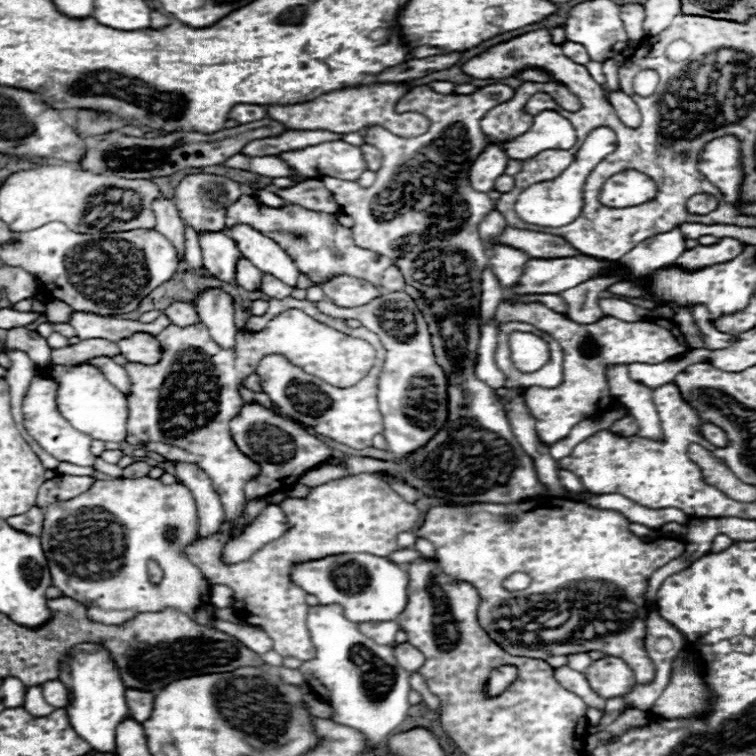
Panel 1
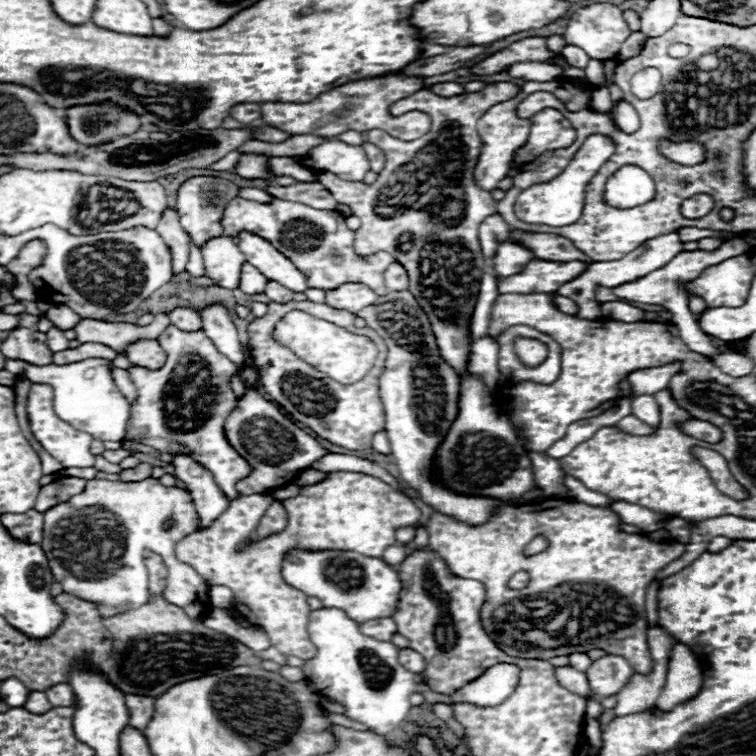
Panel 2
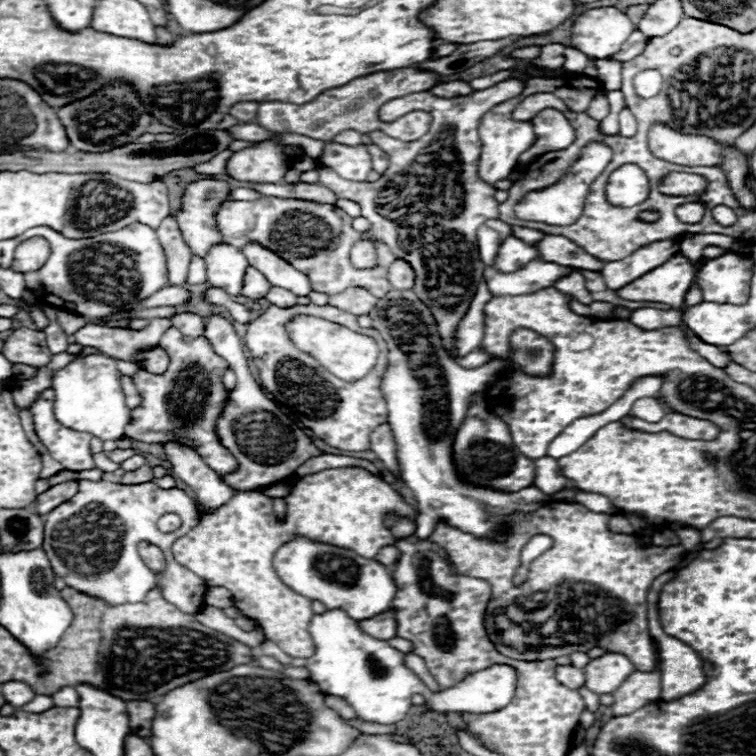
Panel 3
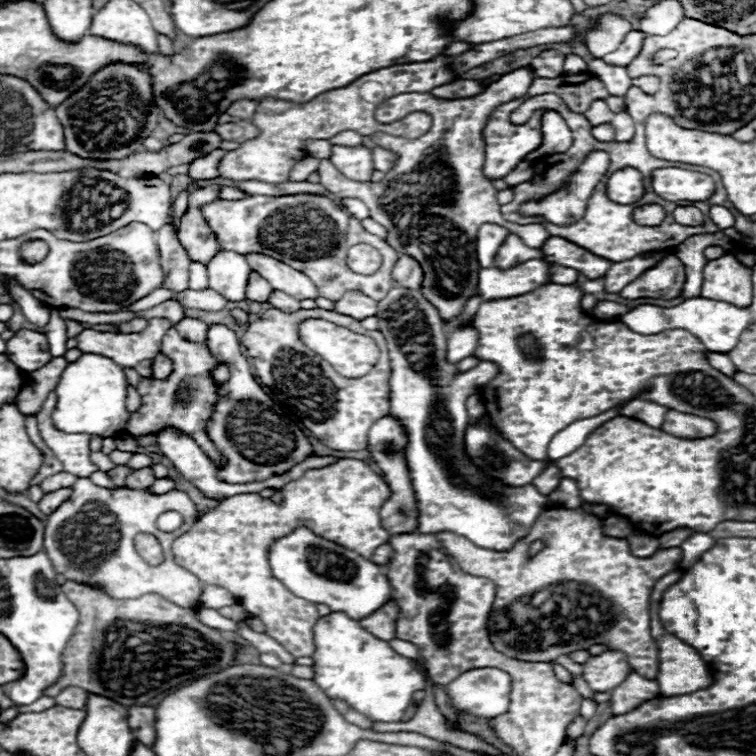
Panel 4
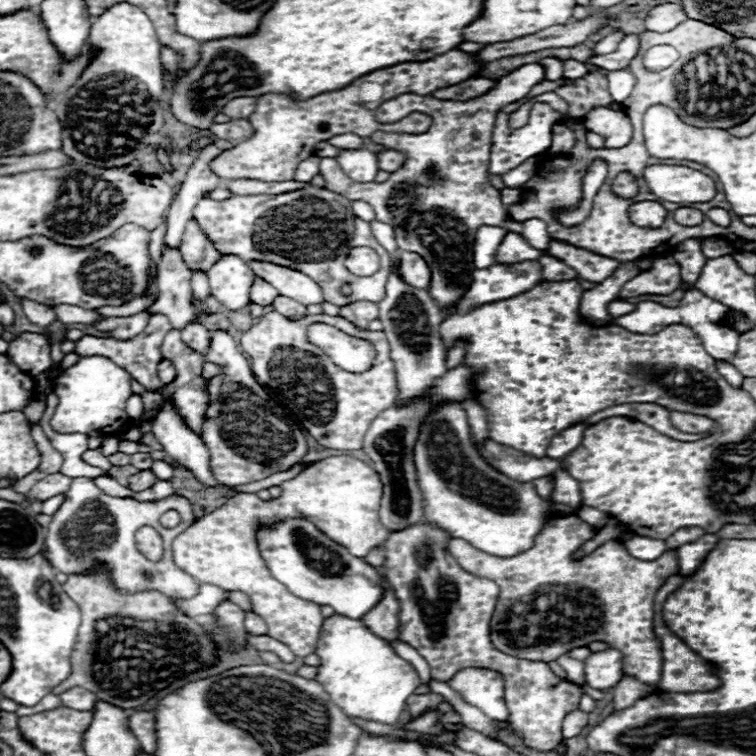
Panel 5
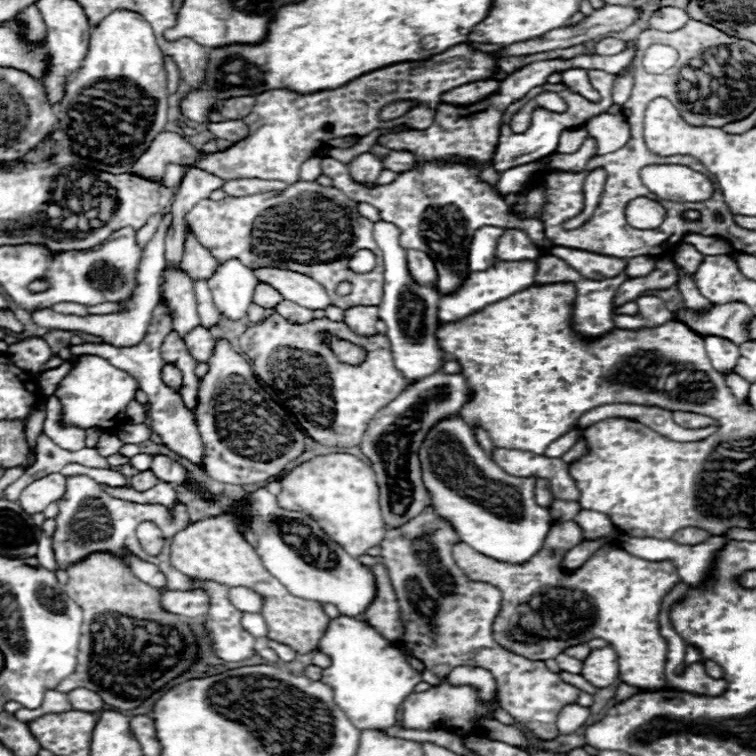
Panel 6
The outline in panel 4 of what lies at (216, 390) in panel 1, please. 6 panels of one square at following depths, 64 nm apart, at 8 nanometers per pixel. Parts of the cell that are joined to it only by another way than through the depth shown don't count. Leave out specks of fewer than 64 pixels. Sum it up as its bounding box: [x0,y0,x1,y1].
[138,320,378,464]

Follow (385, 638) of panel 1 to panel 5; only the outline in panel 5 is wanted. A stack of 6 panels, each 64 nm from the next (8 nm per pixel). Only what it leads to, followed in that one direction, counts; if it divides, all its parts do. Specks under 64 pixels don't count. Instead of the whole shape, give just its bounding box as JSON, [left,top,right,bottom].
[362,576,398,642]

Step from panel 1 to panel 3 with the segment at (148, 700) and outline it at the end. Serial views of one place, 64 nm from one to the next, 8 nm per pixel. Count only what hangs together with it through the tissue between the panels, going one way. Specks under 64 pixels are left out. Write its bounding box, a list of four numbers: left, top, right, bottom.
[126,702,154,738]

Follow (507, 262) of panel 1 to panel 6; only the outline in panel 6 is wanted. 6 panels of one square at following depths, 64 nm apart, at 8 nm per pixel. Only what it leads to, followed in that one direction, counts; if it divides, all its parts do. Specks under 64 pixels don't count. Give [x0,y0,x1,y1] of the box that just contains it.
[496,228,540,260]

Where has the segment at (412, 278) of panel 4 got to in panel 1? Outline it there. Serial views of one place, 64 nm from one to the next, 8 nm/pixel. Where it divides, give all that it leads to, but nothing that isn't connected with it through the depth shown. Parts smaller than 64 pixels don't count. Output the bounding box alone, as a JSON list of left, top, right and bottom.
[382,266,404,292]

